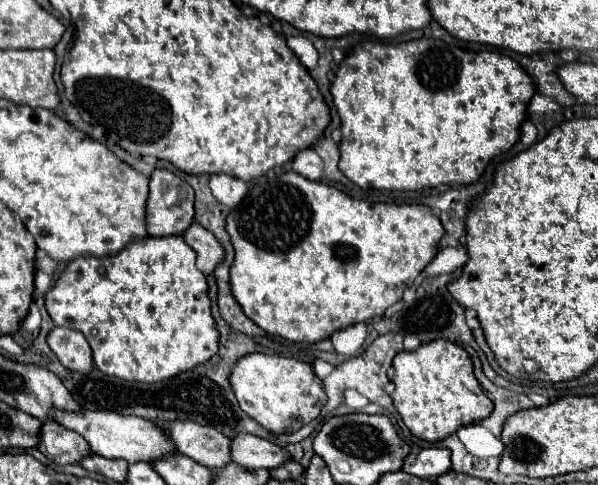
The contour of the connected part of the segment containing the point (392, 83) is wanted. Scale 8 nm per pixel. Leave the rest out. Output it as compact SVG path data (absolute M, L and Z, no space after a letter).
M415 39L399 45L383 45L377 41L367 41L363 45L357 45L351 55L345 57L343 63L339 63L339 71L335 73L335 81L331 85L331 95L337 107L337 113L341 117L341 171L347 179L357 183L363 189L387 189L387 191L421 191L421 189L435 189L439 185L469 185L475 183L487 169L487 165L501 153L507 153L521 137L521 123L527 119L527 107L535 95L535 83L531 75L511 57L501 55L497 51L463 51L455 45L449 45L439 39Z

